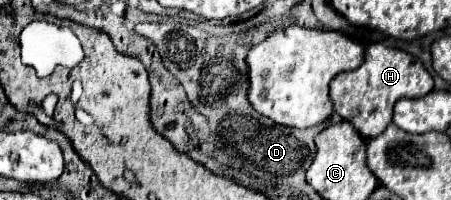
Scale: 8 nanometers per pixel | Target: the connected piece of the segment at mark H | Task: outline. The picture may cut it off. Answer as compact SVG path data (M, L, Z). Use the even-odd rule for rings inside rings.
M380 42L366 48L366 58L360 68L342 72L330 82L330 98L334 110L348 120L364 138L376 138L390 124L392 106L400 98L420 98L432 90L434 82L422 62L404 50L388 48Z

